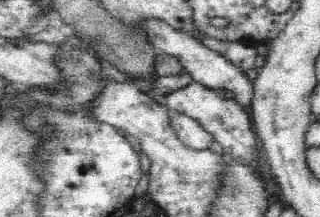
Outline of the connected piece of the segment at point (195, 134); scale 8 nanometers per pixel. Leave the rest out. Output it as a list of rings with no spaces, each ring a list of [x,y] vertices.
[[[172,109],[168,111],[168,115],[172,128],[176,130],[178,138],[184,145],[202,151],[202,149],[208,149],[210,144],[214,143],[214,136],[194,117]]]

